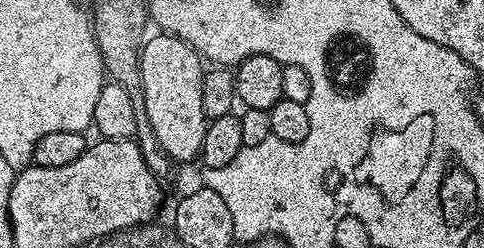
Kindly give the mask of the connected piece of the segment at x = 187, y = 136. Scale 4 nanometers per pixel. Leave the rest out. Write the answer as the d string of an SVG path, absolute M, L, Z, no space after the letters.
M151 36L143 44L140 59L148 123L158 146L170 156L171 162L190 161L193 157L195 160L202 152L204 131L208 124L202 95L204 61L191 45L179 37L157 36Z

